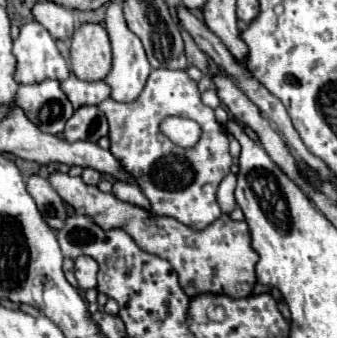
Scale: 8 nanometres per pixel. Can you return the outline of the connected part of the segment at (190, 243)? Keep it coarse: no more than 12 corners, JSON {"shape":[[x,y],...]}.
{"shape":[[81,177],[49,183],[101,229],[167,259],[189,297],[251,295],[259,255],[245,221],[195,231]]}

